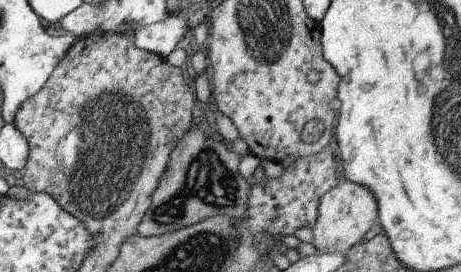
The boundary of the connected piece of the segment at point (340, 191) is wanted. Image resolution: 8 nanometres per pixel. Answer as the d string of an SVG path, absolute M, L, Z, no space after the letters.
M340 182L319 198L317 217L312 232L312 246L320 253L344 253L358 243L377 220L377 202L373 194L362 186Z

